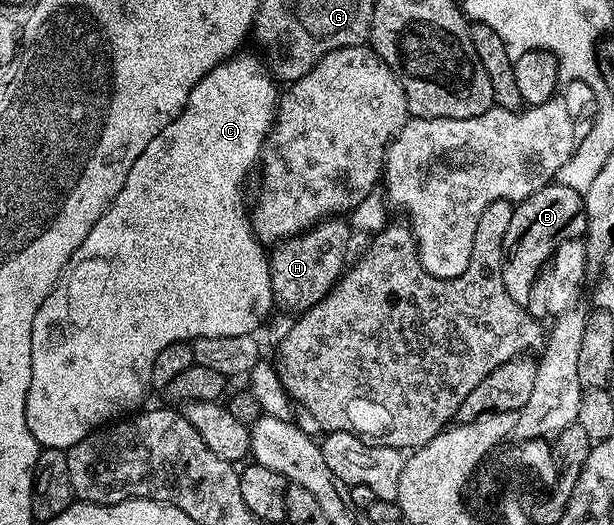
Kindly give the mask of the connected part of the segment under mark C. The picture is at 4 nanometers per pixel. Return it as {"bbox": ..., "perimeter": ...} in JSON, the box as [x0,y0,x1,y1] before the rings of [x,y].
{"bbox":[25,52,281,451],"perimeter":[[[240,52],[238,55],[232,55],[226,58],[220,65],[210,66],[207,70],[207,74],[193,87],[193,91],[189,95],[185,107],[177,115],[177,119],[173,119],[173,123],[169,123],[169,127],[165,127],[165,129],[157,135],[157,139],[153,139],[153,143],[149,143],[149,147],[145,147],[145,151],[141,151],[137,163],[133,163],[133,167],[129,167],[129,173],[125,179],[125,187],[121,187],[117,199],[113,199],[113,203],[107,208],[105,215],[101,215],[101,219],[97,219],[97,223],[93,223],[93,231],[89,231],[89,235],[85,235],[85,243],[81,243],[81,247],[77,247],[77,251],[73,251],[73,255],[69,259],[67,266],[63,268],[63,273],[60,275],[59,281],[53,287],[53,291],[47,296],[45,303],[41,303],[41,307],[33,319],[33,331],[31,332],[31,378],[29,379],[29,395],[25,399],[25,419],[29,423],[29,431],[33,431],[37,443],[42,448],[66,451],[74,447],[81,439],[85,439],[88,435],[95,432],[96,429],[114,422],[120,415],[127,415],[132,411],[138,410],[140,406],[142,406],[139,404],[142,403],[143,396],[146,395],[147,389],[150,390],[152,388],[151,376],[153,375],[153,359],[157,359],[157,355],[161,351],[165,351],[165,347],[169,347],[169,343],[177,343],[178,341],[190,343],[194,341],[196,337],[245,335],[246,333],[254,334],[256,332],[255,328],[257,328],[267,316],[269,316],[268,318],[272,316],[271,309],[273,310],[275,300],[273,299],[269,253],[265,248],[264,242],[255,236],[255,229],[251,226],[249,201],[243,198],[243,184],[246,183],[247,176],[251,173],[251,168],[253,168],[254,165],[256,168],[256,166],[260,164],[263,145],[267,142],[267,134],[271,132],[271,127],[275,123],[275,114],[279,108],[281,93],[280,90],[275,90],[277,81],[273,76],[272,70],[268,68],[266,64],[263,66],[264,58],[262,56],[260,56],[261,58],[254,57],[251,53],[242,53],[243,52]]]}

